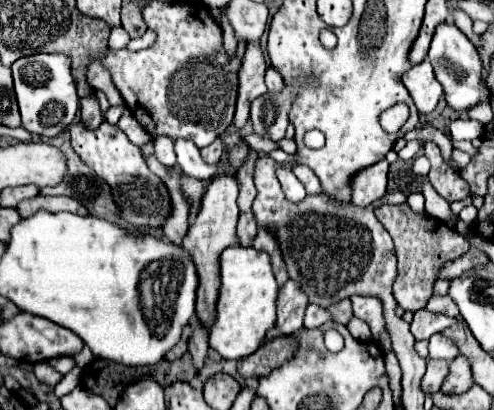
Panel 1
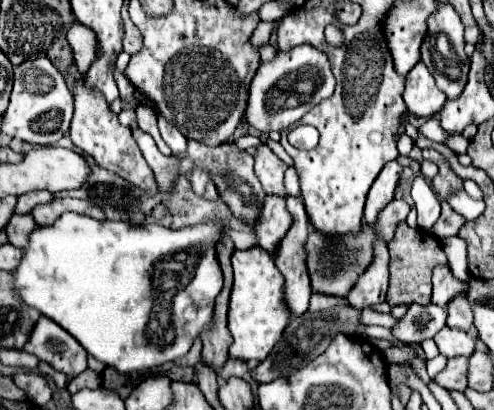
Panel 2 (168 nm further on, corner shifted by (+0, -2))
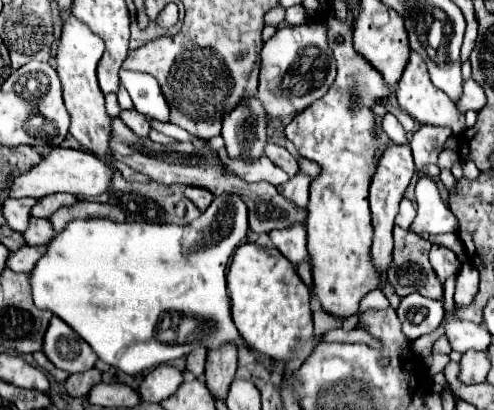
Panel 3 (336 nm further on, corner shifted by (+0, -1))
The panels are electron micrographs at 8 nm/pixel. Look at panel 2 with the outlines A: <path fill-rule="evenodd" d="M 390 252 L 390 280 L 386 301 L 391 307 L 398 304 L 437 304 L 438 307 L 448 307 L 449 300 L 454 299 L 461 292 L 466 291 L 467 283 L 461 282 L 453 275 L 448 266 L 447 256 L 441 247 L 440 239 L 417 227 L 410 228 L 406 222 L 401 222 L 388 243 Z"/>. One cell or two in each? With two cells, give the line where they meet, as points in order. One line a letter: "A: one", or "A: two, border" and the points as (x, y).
A: two, border (447, 265), (439, 264), (432, 269), (431, 302)

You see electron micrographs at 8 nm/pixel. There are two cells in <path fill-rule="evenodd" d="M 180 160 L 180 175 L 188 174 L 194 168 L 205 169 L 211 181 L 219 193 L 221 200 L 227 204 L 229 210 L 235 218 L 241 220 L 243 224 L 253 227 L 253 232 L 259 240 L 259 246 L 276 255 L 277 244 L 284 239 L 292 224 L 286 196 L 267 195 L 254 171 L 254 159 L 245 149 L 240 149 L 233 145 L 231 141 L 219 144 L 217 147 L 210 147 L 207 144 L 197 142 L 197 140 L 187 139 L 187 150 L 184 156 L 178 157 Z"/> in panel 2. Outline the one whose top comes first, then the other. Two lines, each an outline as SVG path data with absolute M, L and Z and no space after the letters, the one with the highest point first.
M187 139L185 155L178 157L178 160L180 160L181 176L193 171L194 168L205 169L209 173L211 181L217 187L219 197L227 204L235 218L241 220L243 224L249 224L249 226L258 222L267 193L255 175L253 156L248 154L245 149L233 145L231 141L219 144L217 147L210 147L197 142L197 140Z
M267 195L261 216L252 227L259 246L274 256L277 244L284 239L291 224L292 215L287 208L286 196Z

